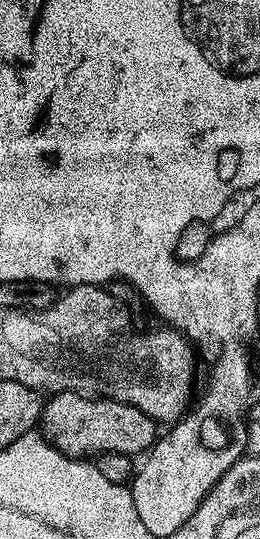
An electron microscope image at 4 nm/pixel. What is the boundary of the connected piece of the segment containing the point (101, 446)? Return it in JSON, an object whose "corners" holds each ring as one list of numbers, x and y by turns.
{"corners":[[61,390,43,403,38,423,39,433,50,445,67,458,91,459,106,452,122,452,129,456,143,455,157,441,158,424,146,412,112,398,93,398]]}

